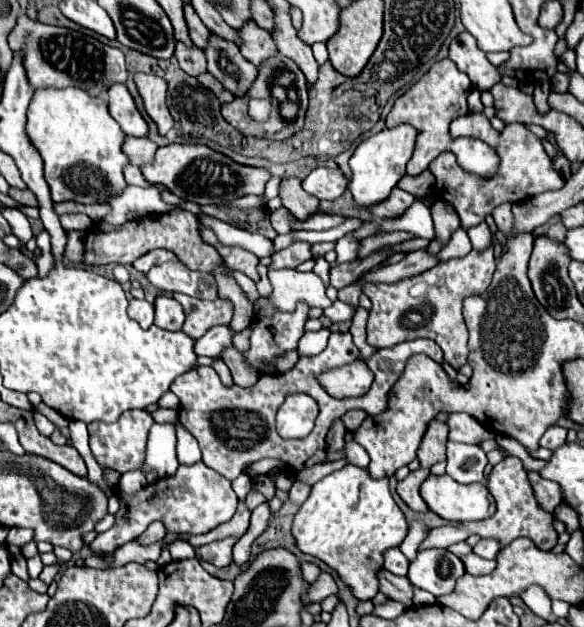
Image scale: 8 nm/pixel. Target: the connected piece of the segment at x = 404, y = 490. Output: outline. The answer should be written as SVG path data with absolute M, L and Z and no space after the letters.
M418 468L416 472L410 472L404 480L398 482L396 486L396 492L398 496L408 504L410 510L414 512L426 512L428 506L426 502L422 500L420 496L420 484L430 476L430 470L424 470L424 468Z

